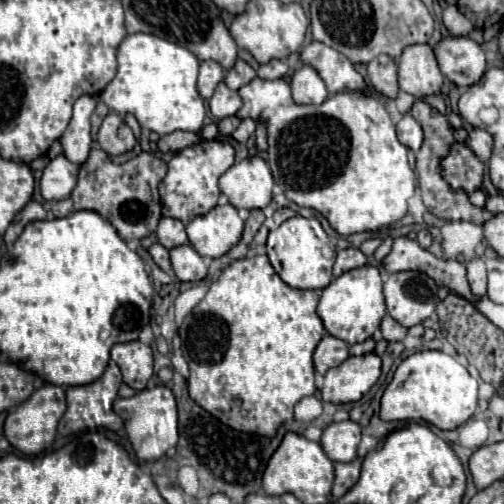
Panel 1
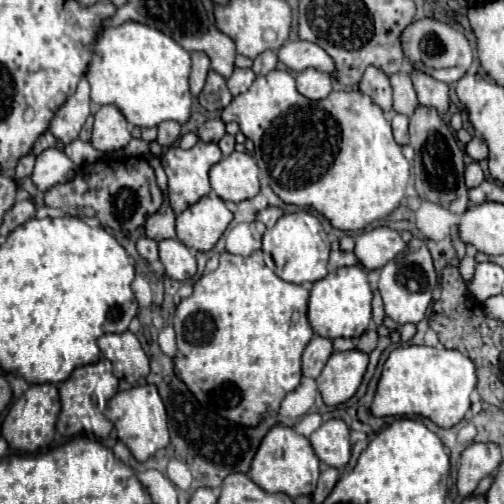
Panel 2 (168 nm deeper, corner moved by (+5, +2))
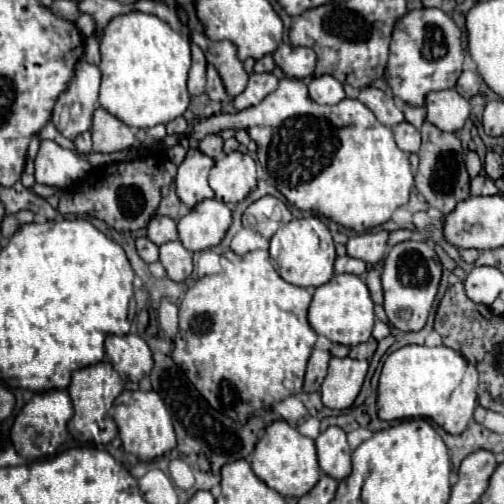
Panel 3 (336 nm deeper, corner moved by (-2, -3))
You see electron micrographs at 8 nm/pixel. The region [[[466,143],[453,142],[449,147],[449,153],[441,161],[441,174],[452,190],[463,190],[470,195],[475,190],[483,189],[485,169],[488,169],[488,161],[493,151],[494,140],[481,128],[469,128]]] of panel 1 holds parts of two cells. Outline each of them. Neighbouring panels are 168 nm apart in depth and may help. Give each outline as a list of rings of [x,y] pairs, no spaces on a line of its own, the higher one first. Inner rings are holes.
[[[469,128],[466,144],[482,162],[488,163],[493,151],[494,140],[485,130],[481,128]]]
[[[456,141],[449,147],[449,153],[441,161],[441,174],[444,175],[449,187],[455,191],[463,190],[468,195],[475,190],[483,189],[485,169],[488,169],[488,163],[482,162],[466,143]]]

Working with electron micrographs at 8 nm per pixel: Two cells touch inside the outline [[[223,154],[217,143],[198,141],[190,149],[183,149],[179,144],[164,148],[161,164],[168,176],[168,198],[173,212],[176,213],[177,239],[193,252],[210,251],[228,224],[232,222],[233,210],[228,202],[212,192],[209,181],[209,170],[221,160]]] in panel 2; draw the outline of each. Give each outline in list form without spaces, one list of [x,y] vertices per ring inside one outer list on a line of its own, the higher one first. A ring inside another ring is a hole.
[[[198,141],[190,149],[183,149],[179,144],[164,148],[161,156],[161,164],[164,166],[166,175],[168,176],[168,198],[173,212],[176,215],[181,214],[182,211],[189,208],[212,192],[209,181],[209,170],[221,160],[223,154],[217,143],[204,143]]]
[[[213,192],[200,198],[176,216],[177,239],[190,251],[210,251],[232,222],[233,210],[226,206],[228,202]]]

